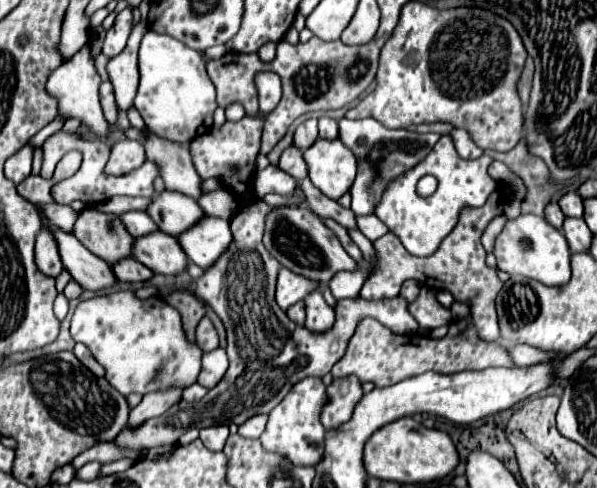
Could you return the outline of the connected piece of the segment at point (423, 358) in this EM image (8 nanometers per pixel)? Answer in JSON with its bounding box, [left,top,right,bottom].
[332,318,514,388]

